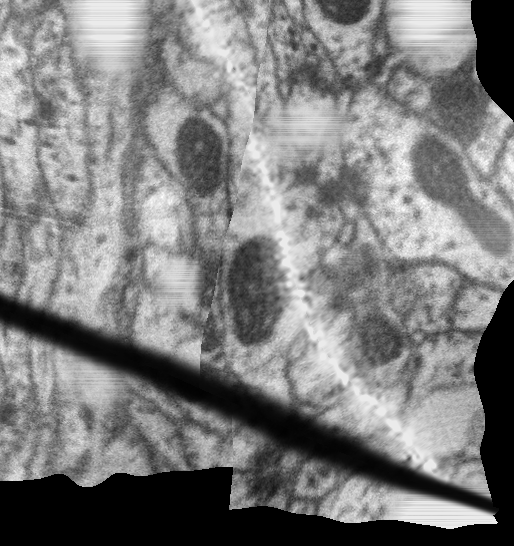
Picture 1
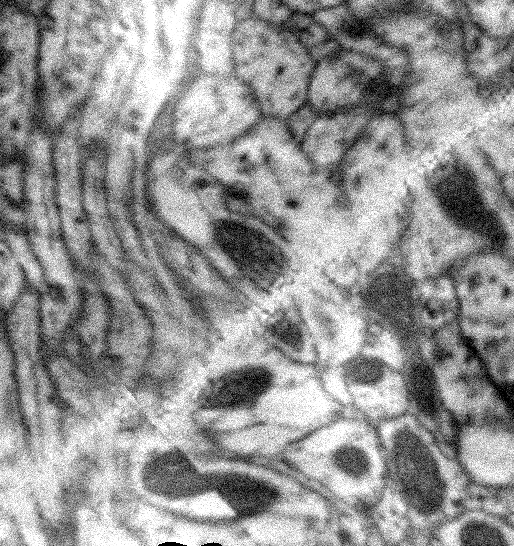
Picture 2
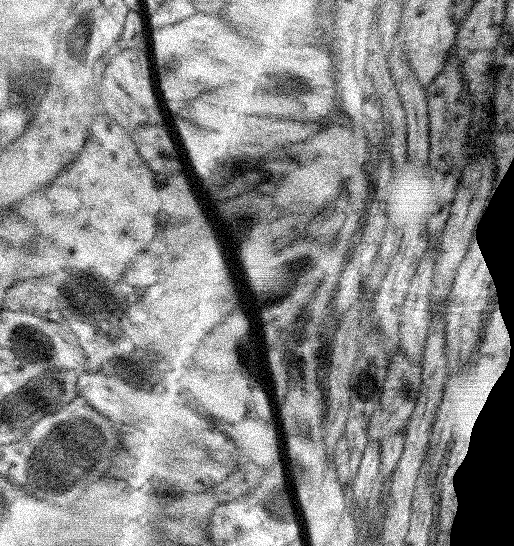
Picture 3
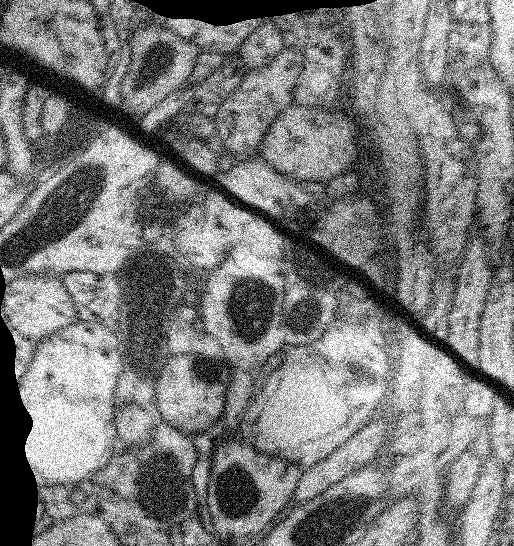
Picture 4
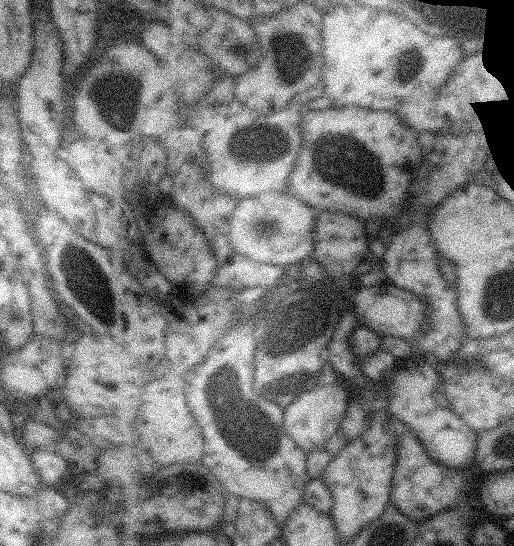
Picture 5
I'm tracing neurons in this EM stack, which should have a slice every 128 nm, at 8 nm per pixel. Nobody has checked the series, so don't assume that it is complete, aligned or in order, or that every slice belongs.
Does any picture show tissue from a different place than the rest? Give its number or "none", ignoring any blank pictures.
none

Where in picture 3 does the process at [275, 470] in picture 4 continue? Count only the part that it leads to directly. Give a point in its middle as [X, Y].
[179, 449]

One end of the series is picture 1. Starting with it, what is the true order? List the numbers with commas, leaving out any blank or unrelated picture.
1, 4, 2, 3, 5

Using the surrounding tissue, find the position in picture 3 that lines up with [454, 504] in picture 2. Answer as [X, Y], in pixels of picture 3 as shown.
[8, 482]

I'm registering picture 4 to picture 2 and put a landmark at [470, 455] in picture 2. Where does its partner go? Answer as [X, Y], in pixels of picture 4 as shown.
[86, 441]

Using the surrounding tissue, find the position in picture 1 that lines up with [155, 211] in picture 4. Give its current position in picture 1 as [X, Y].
[351, 194]

